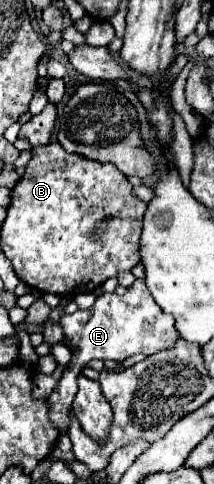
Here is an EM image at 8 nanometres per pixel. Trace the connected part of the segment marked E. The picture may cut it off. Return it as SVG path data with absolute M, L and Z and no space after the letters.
M136 280L124 296L118 294L100 294L92 308L76 310L74 314L66 314L60 320L64 336L72 342L72 360L70 366L60 376L56 388L48 396L50 402L50 420L64 432L68 428L68 410L70 410L70 392L76 392L78 376L82 368L90 360L114 360L124 362L134 354L156 354L160 350L168 350L180 338L174 318L156 306L152 294L148 294L148 286L144 280Z

